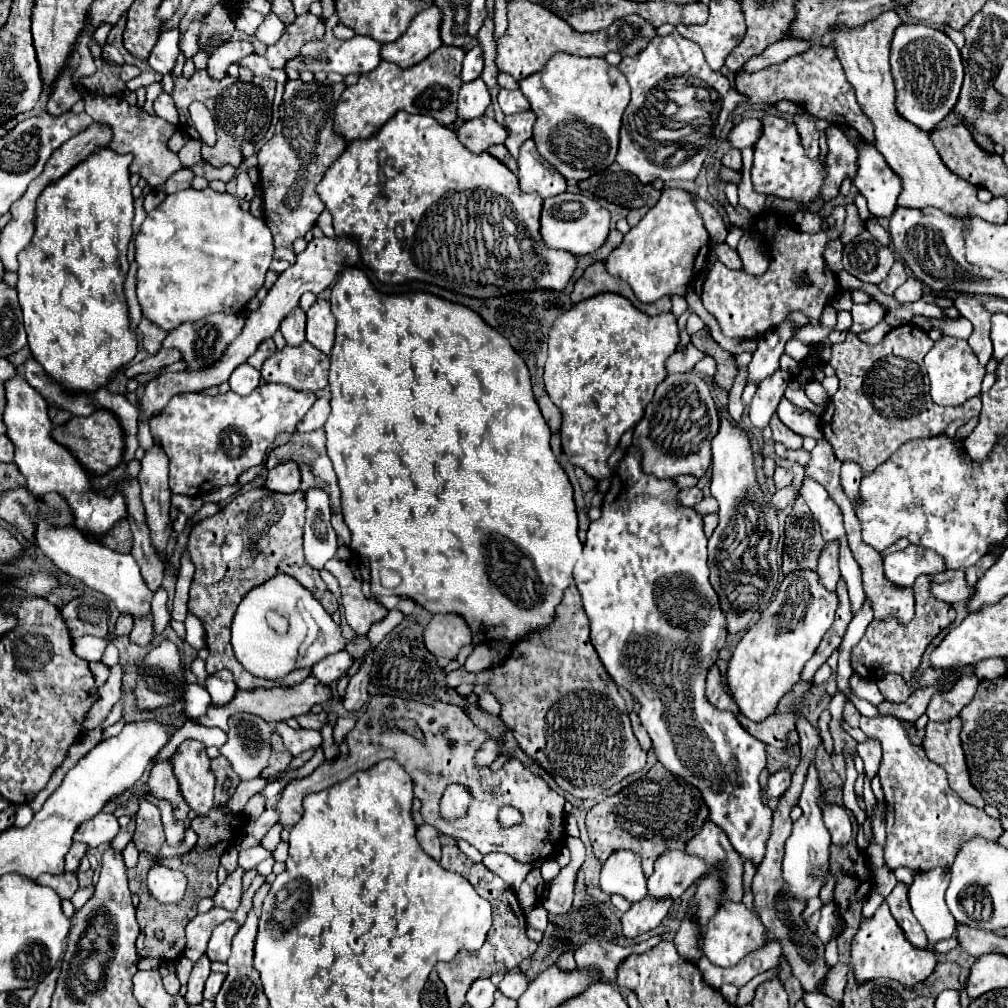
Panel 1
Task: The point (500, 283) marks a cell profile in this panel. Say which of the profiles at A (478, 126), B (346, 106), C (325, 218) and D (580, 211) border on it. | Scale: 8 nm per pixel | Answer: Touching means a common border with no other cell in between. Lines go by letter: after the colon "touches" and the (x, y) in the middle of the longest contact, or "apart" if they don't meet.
A: touches (465, 146)
B: touches (394, 115)
C: touches (332, 220)
D: touches (543, 238)

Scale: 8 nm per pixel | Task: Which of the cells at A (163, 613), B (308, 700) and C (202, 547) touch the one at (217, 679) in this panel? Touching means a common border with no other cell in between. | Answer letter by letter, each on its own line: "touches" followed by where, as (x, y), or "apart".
A: apart
B: touches (227, 702)
C: touches (229, 671)

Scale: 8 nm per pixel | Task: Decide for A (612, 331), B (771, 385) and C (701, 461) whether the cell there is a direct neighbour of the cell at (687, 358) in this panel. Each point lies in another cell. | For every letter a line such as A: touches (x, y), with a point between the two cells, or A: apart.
A: touches (667, 358)
B: apart
C: touches (680, 372)

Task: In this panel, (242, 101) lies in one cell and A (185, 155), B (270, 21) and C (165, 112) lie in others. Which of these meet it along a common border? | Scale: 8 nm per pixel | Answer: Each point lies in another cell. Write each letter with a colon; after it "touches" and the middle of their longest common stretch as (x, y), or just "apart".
A: touches (200, 151)
B: apart
C: touches (176, 109)

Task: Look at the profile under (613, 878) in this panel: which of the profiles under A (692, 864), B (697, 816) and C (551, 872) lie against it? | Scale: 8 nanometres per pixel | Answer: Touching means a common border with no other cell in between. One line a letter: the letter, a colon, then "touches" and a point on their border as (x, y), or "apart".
A: touches (646, 886)
B: touches (631, 851)
C: apart

